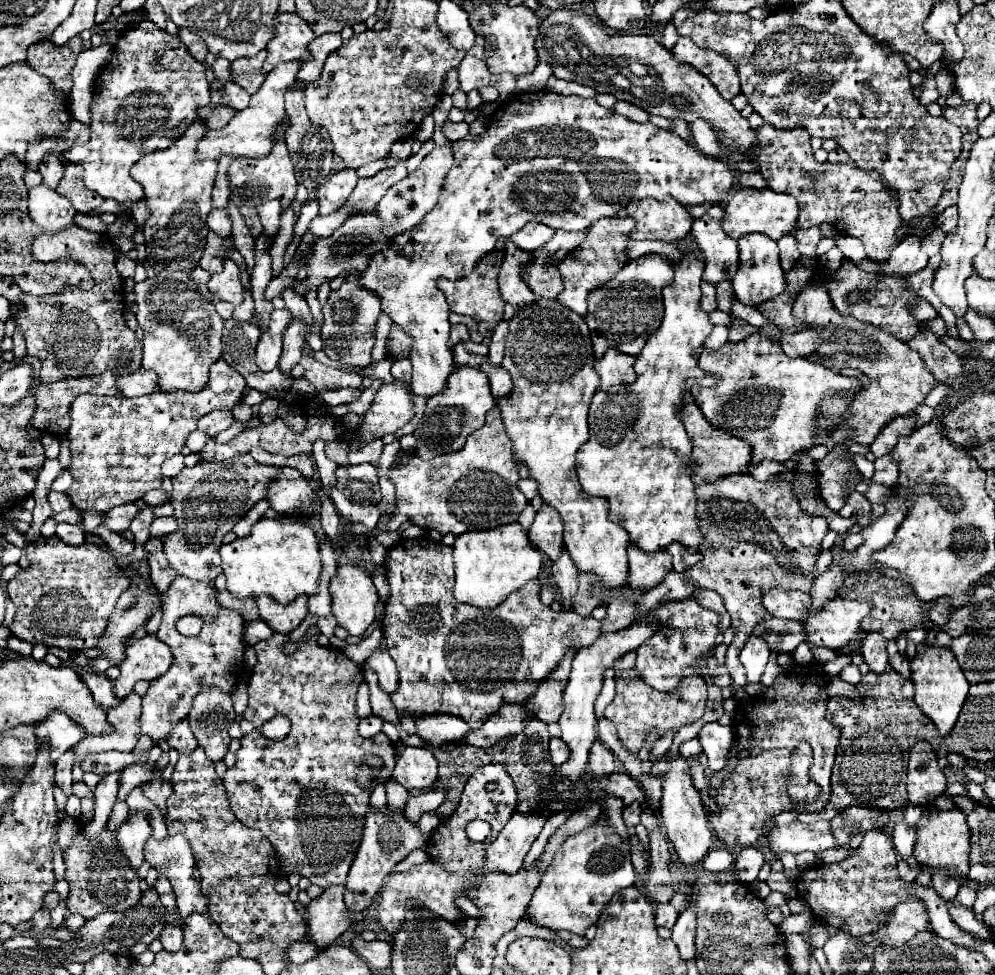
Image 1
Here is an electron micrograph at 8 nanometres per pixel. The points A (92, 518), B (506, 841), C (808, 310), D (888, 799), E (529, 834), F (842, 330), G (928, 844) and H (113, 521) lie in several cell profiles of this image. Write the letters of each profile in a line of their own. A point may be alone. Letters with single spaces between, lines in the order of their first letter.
A
B E
C F
D
G
H

